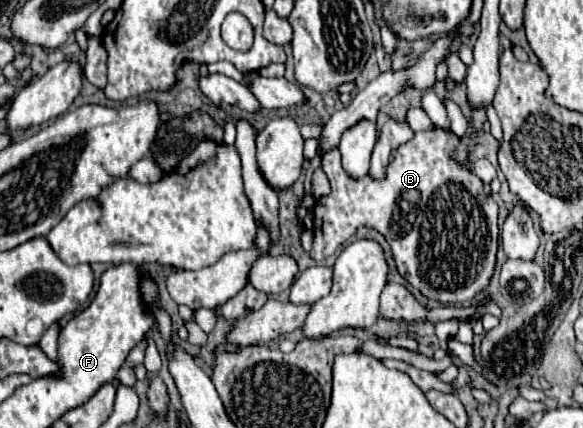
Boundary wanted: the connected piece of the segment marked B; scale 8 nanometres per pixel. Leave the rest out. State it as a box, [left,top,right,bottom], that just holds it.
[311,127,497,303]

